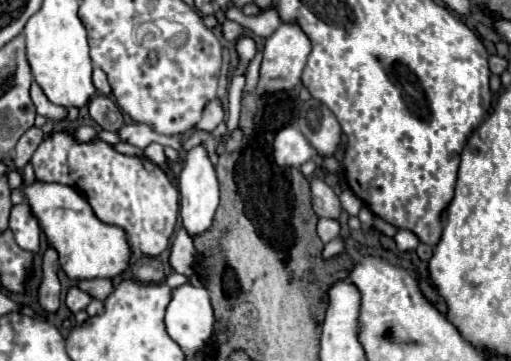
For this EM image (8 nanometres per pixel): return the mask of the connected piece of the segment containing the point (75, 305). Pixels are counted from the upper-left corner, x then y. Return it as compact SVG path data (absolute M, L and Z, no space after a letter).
M73 286L73 288L67 292L67 298L65 298L65 304L67 304L67 308L69 308L73 314L79 312L79 310L85 310L89 302L91 302L91 296L85 294L85 292L81 292L77 286Z

